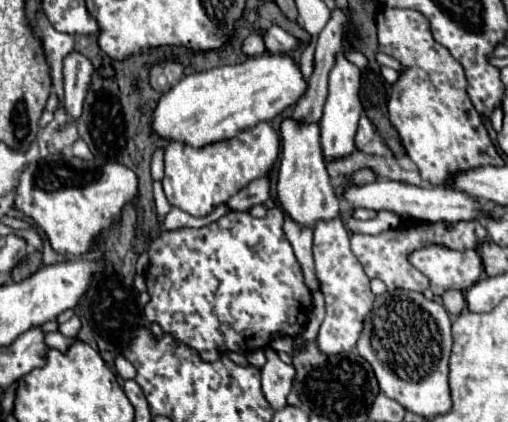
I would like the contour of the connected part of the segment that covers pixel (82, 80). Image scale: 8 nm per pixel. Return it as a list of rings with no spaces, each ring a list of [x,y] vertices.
[[[71,52],[63,62],[65,112],[71,122],[81,116],[81,106],[83,106],[87,86],[91,80],[91,70],[93,70],[91,62],[79,52]]]

